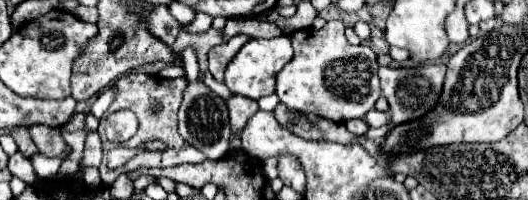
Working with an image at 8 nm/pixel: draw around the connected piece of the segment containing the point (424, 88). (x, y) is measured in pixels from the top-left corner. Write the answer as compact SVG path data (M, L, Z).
M421 65L411 69L393 69L393 67L379 67L379 81L381 81L381 95L389 101L391 121L403 123L427 113L435 101L439 99L441 87L445 77L445 65Z

